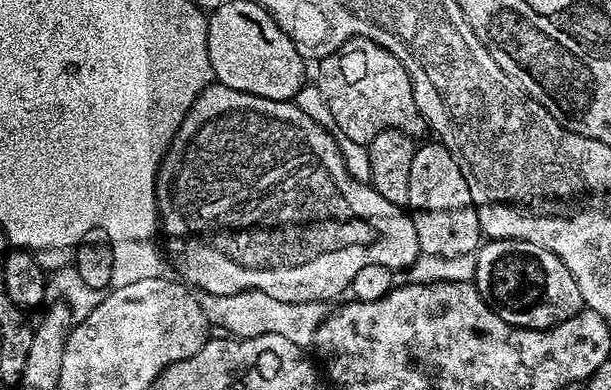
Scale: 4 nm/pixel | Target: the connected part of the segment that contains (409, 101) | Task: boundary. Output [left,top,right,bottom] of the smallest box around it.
[316,38,428,147]

